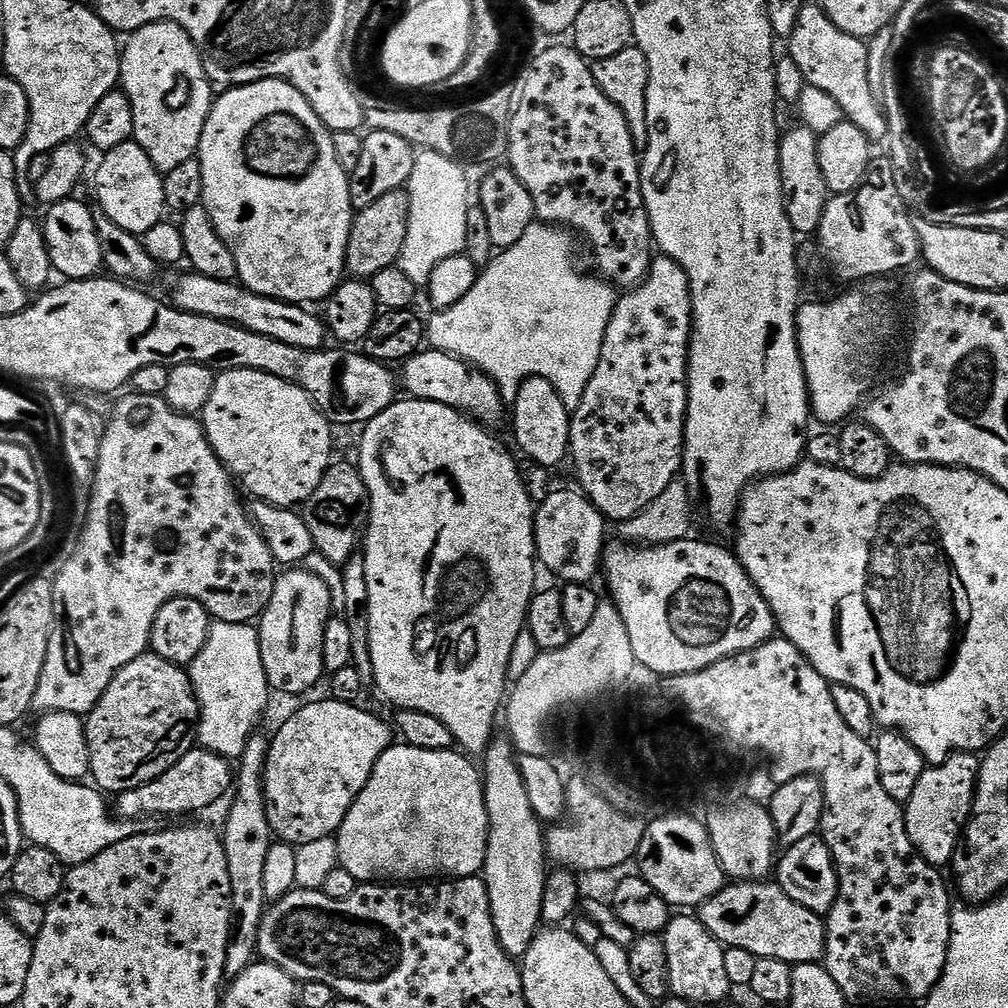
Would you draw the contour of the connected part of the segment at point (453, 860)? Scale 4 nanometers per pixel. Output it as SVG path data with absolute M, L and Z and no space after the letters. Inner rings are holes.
M403 742L393 743L392 747L384 751L378 758L362 794L358 794L354 806L350 806L340 831L334 837L340 855L339 867L345 868L350 874L354 874L354 878L358 882L416 882L421 878L459 878L483 873L486 850L488 849L488 815L484 801L482 772L477 765L475 768L471 763L475 764L467 755L456 750L439 752L438 750L422 750Z

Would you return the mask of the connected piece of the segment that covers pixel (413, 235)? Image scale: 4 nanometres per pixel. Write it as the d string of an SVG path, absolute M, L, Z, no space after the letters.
M417 151L414 174L410 174L406 191L410 198L410 222L406 244L397 260L397 267L417 286L427 285L438 262L464 252L466 214L472 207L470 186L465 165L437 152Z

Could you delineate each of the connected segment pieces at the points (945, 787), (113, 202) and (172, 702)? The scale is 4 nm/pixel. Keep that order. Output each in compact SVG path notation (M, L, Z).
M956 752L954 755L948 756L946 762L925 767L922 778L918 778L918 787L914 790L914 794L910 794L907 804L903 805L904 821L906 822L906 830L910 834L910 842L916 847L917 852L927 864L935 864L937 866L951 865L952 856L960 844L960 837L964 835L964 828L968 825L968 817L972 815L972 797L976 794L976 775L980 773L980 762L981 757L979 755L970 752Z
M135 142L114 146L109 152L103 153L102 159L104 161L96 172L96 200L100 203L99 211L106 213L118 226L122 226L122 230L143 238L150 226L165 219L164 176L154 166L154 162L150 162L146 150L142 150L142 146Z
M145 654L134 658L122 670L102 694L102 698L87 713L84 733L90 750L90 776L101 793L119 794L149 784L158 774L166 774L178 758L182 758L198 744L200 723L200 703L196 701L196 691L192 688L192 677L181 665L171 664L162 658Z

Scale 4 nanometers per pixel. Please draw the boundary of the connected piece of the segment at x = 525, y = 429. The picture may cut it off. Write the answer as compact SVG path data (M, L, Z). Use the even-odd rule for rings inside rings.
M529 375L520 384L516 392L516 401L510 404L510 424L516 435L516 444L536 464L544 468L552 468L569 459L570 434L572 418L568 407L562 402L558 390L546 378Z

